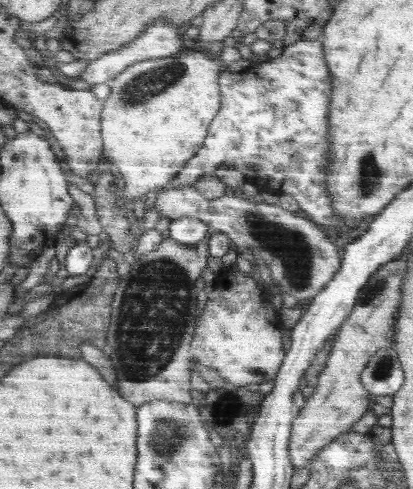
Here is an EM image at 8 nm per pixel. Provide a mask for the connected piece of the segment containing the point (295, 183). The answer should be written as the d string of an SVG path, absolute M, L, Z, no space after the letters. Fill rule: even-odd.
M321 37L315 40L304 40L300 43L292 44L288 47L283 47L282 54L275 59L270 59L266 62L258 62L252 64L250 67L239 72L231 72L226 70L221 76L220 86L223 89L223 107L219 112L219 115L215 118L215 122L212 123L211 130L208 135L207 142L200 149L200 152L192 160L188 161L186 167L180 174L176 175L176 179L172 183L166 184L166 187L162 187L160 192L164 190L174 190L174 188L180 188L180 186L190 186L190 184L196 184L200 178L205 175L212 175L217 172L219 168L224 166L236 167L244 172L246 176L246 182L253 184L261 192L266 191L275 193L277 195L290 194L306 217L312 219L315 223L318 223L320 227L331 227L335 230L343 230L341 226L344 226L344 220L342 216L336 216L335 206L332 205L331 193L328 192L328 182L325 178L328 176L328 163L332 163L332 160L328 160L328 105L330 105L330 93L334 88L331 75L326 66L326 60L324 60L324 48Z

